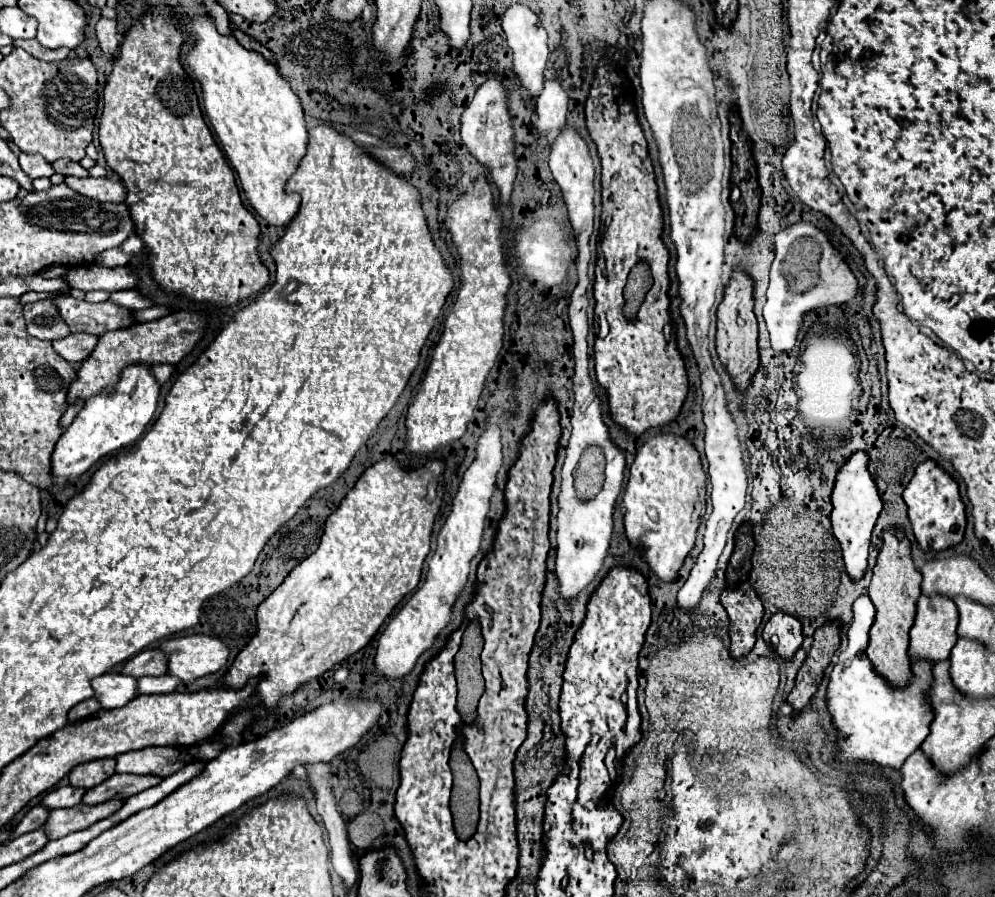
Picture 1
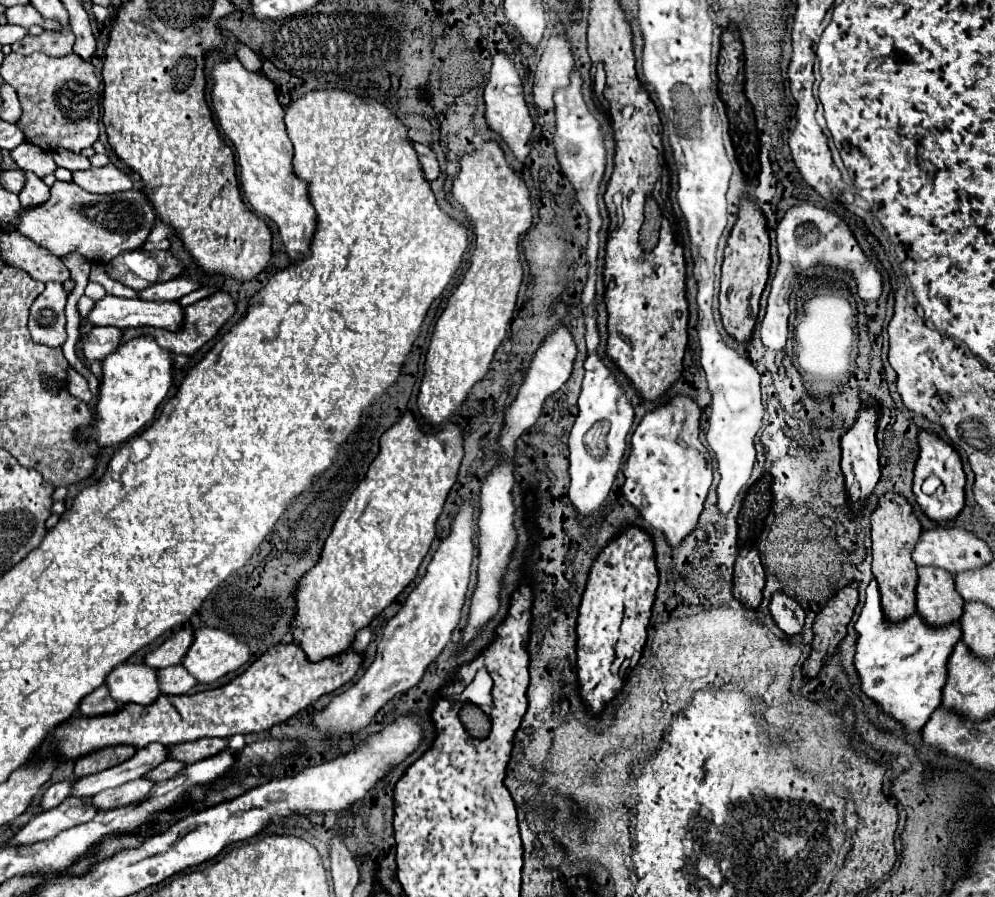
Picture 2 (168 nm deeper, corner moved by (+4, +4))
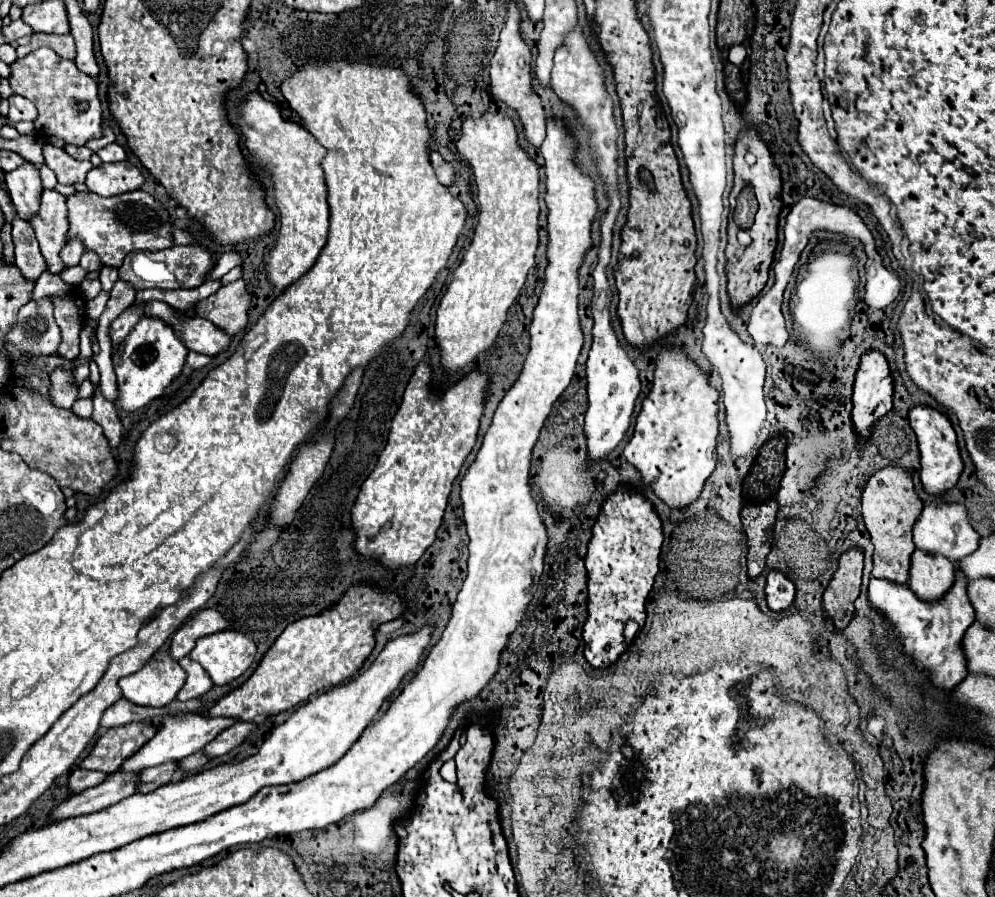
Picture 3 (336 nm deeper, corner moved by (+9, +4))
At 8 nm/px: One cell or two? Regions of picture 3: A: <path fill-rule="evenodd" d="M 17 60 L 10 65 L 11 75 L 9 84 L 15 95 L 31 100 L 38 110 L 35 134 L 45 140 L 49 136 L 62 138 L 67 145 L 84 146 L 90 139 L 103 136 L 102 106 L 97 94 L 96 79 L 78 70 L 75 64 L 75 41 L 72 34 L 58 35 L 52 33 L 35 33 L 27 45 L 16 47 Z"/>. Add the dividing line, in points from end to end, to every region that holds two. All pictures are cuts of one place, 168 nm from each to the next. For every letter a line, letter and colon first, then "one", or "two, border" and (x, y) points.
A: two, border (18, 59), (38, 47), (46, 46), (50, 47), (61, 57), (74, 61)

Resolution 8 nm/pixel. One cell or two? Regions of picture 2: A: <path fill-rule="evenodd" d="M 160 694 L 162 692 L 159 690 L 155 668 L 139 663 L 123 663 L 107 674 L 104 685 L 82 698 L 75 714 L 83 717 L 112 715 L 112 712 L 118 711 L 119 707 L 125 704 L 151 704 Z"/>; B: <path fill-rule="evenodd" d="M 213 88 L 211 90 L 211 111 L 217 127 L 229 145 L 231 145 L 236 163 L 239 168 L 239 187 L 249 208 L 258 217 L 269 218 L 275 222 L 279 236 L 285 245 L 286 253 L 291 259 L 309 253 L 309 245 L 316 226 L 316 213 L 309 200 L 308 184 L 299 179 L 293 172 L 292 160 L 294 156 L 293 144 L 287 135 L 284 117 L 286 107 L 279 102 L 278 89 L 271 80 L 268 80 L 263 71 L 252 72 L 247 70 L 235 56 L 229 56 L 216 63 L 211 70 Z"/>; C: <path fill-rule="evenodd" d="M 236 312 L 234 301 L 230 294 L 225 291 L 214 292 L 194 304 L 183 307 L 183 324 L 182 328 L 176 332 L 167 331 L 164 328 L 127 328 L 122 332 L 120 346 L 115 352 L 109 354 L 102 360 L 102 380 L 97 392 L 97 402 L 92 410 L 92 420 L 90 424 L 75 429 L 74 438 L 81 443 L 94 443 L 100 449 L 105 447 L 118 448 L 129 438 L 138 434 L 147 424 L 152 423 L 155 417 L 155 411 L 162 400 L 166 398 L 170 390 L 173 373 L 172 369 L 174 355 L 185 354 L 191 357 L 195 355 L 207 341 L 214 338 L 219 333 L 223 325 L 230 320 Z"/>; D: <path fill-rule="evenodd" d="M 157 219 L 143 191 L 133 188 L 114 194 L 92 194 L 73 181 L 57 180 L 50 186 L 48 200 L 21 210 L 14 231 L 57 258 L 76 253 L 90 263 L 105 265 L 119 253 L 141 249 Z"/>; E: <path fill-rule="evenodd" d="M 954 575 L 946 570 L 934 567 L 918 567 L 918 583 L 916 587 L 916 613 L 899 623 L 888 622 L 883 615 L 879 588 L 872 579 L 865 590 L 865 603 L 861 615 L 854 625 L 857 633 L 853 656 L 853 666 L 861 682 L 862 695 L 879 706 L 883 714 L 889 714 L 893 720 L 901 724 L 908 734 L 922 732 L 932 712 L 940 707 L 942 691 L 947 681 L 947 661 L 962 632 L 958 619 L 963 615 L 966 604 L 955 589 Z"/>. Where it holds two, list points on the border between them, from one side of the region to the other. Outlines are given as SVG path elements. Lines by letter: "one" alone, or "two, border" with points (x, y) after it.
A: two, border (104, 684), (109, 695), (121, 705)
B: one
C: two, border (120, 345), (133, 337), (150, 335), (164, 349), (174, 354)
D: one
E: two, border (916, 613), (931, 627), (945, 626), (957, 621)

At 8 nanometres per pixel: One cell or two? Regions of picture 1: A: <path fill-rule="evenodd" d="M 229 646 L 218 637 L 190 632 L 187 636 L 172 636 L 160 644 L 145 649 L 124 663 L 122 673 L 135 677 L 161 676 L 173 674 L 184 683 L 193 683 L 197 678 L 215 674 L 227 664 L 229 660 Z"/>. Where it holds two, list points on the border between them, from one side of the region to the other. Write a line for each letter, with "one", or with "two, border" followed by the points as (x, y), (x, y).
A: two, border (158, 644), (167, 657), (168, 672)

